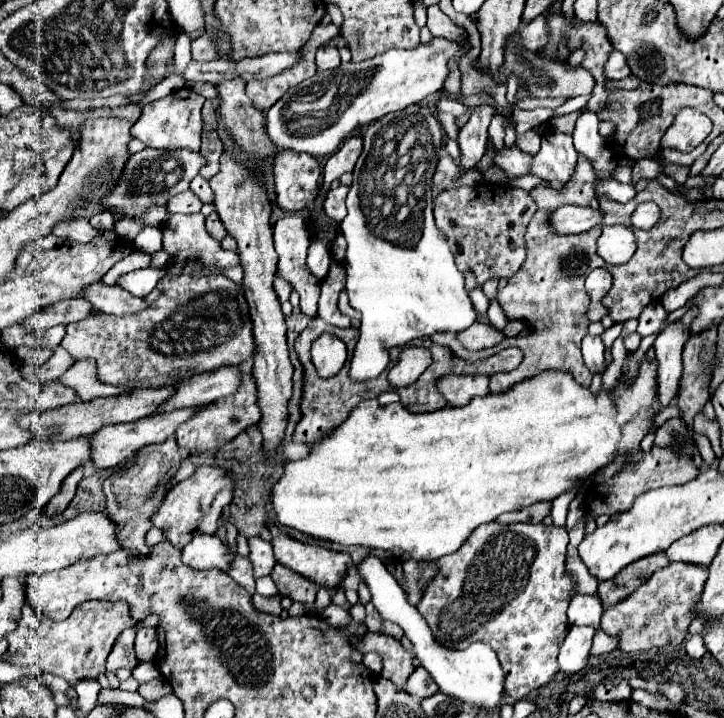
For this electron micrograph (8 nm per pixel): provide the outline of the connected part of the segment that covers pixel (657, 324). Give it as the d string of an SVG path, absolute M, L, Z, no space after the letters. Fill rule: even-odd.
M658 301L650 303L650 305L644 307L644 311L640 313L637 332L640 333L642 337L654 334L664 325L666 317L668 317L668 311L662 307L662 303L658 303Z

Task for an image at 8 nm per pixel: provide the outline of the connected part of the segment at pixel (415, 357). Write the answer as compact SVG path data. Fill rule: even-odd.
M410 347L400 353L398 363L388 371L388 381L392 387L404 387L410 385L420 377L424 367L430 363L430 353L424 347Z

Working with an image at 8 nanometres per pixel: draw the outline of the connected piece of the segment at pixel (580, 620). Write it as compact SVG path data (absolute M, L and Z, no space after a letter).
M575 595L568 607L568 621L571 625L599 626L603 608L601 601L594 595Z

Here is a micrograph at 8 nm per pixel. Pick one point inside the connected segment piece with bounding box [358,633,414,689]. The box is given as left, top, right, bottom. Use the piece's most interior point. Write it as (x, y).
(398, 665)

